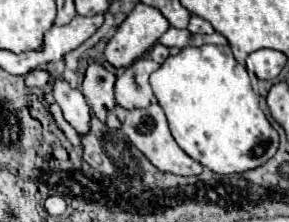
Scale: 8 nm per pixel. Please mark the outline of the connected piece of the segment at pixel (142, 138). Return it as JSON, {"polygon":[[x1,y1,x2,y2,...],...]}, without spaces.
{"polygon":[[154,100,148,108,142,110,126,110,116,106,112,110,118,120,122,122,122,132,128,136,128,140,162,172,170,172,170,174,178,174,178,176,198,176,202,174,202,164,198,164,196,160,192,160,172,138,170,130,168,130,168,122,164,116,164,110,160,108,160,104]]}

